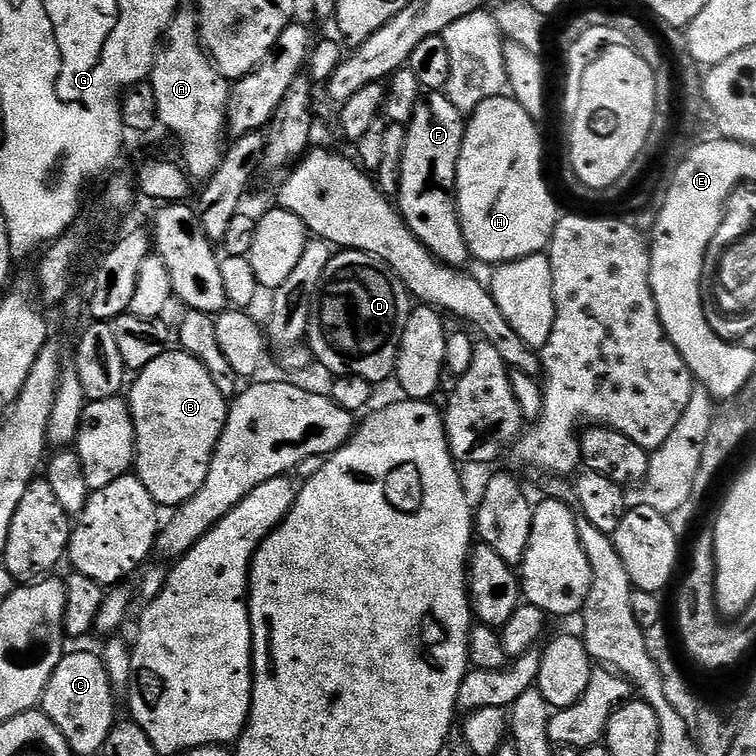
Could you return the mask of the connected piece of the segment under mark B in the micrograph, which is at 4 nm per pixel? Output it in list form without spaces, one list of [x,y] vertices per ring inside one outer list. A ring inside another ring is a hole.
[[[166,350],[150,366],[139,369],[136,381],[131,381],[126,392],[136,431],[135,475],[150,490],[157,505],[168,510],[185,504],[206,482],[230,407],[229,397],[214,386],[210,370],[188,352],[175,351]]]

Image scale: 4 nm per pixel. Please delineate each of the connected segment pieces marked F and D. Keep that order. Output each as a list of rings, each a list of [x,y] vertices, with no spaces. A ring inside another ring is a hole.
[[[443,91],[421,95],[418,110],[414,110],[414,118],[406,125],[404,133],[398,197],[398,211],[418,242],[426,246],[431,256],[457,270],[463,269],[464,263],[470,260],[460,214],[456,210],[456,171],[465,127],[465,113],[459,112]]]
[[[337,251],[326,266],[326,274],[322,274],[320,279],[320,292],[310,314],[307,347],[315,363],[328,367],[335,377],[357,376],[366,378],[373,386],[380,386],[387,376],[391,377],[395,373],[396,356],[400,352],[400,339],[408,321],[409,311],[408,291],[405,290],[404,284],[389,272],[385,264],[368,252]]]

